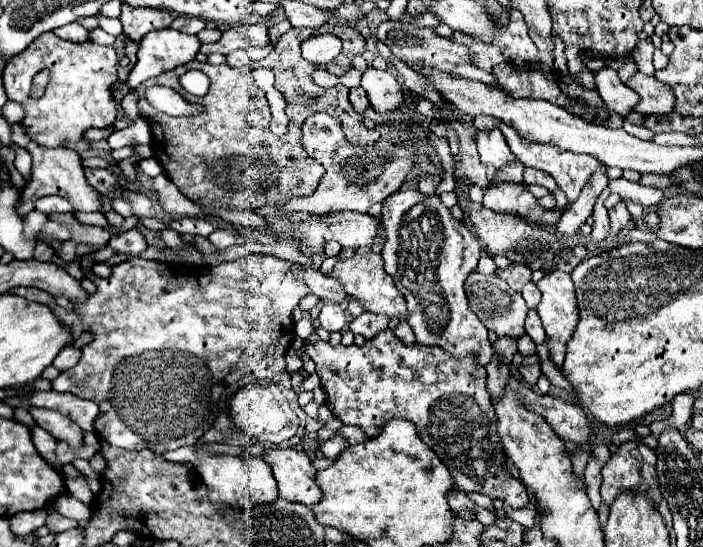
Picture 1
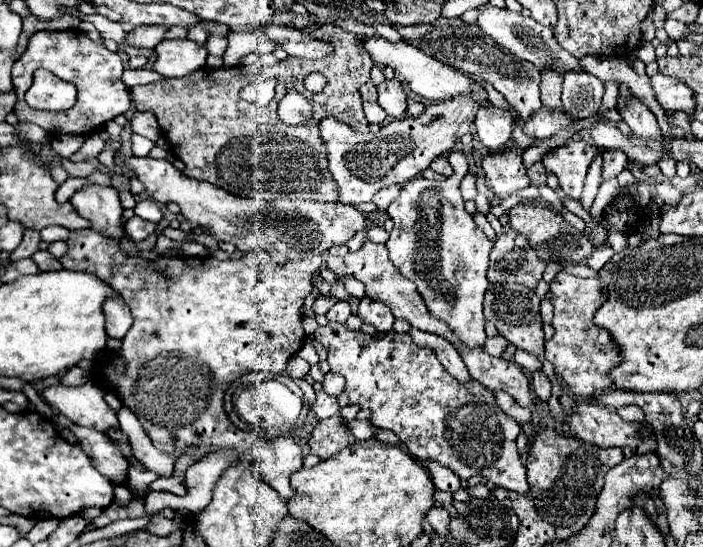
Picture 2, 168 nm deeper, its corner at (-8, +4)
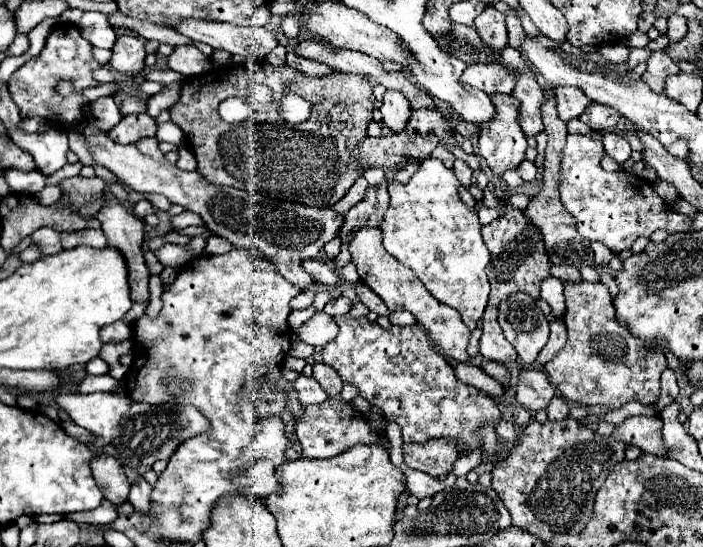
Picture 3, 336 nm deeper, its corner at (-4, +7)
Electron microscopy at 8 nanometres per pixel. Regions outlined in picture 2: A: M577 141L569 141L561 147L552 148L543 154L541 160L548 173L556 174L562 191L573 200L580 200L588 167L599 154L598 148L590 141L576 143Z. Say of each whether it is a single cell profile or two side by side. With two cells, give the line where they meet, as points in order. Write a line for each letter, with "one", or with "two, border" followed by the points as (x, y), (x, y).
A: one

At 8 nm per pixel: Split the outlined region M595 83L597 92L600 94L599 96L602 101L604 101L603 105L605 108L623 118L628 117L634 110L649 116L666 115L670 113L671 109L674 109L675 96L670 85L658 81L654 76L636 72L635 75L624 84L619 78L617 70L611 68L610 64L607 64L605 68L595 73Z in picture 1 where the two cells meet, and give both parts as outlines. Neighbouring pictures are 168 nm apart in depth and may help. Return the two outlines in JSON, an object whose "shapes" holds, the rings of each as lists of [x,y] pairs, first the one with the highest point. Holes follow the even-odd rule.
{"shapes":[[[[610,64],[595,73],[595,83],[597,92],[604,101],[603,105],[608,111],[625,118],[638,105],[638,93],[622,82],[617,70],[611,68]]],[[[636,72],[625,83],[638,93],[639,102],[635,110],[643,115],[666,115],[674,109],[675,96],[670,85],[658,81],[654,76]]]]}

